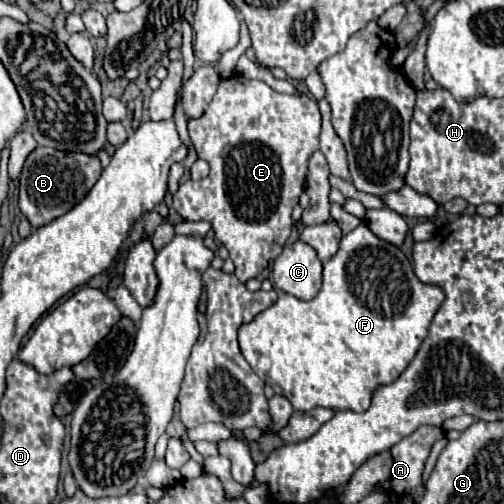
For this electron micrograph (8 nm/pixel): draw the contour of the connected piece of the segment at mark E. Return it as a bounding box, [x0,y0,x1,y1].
[172,75,318,283]

